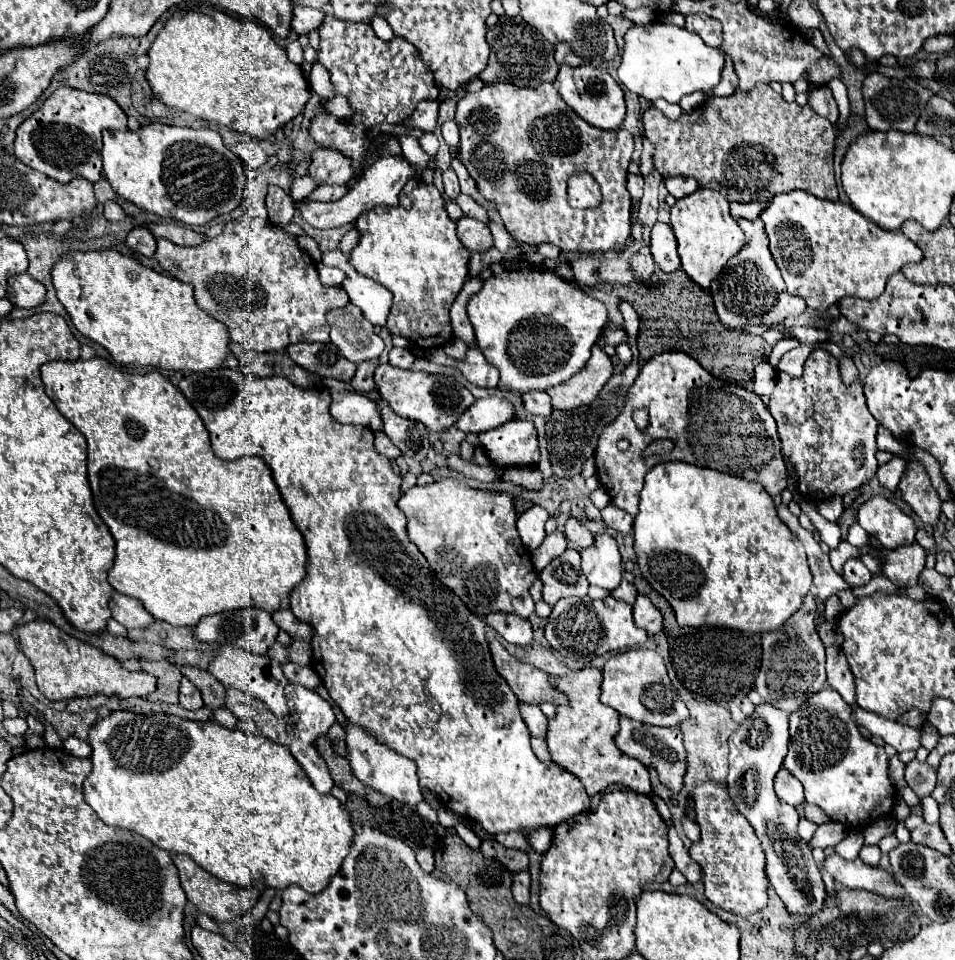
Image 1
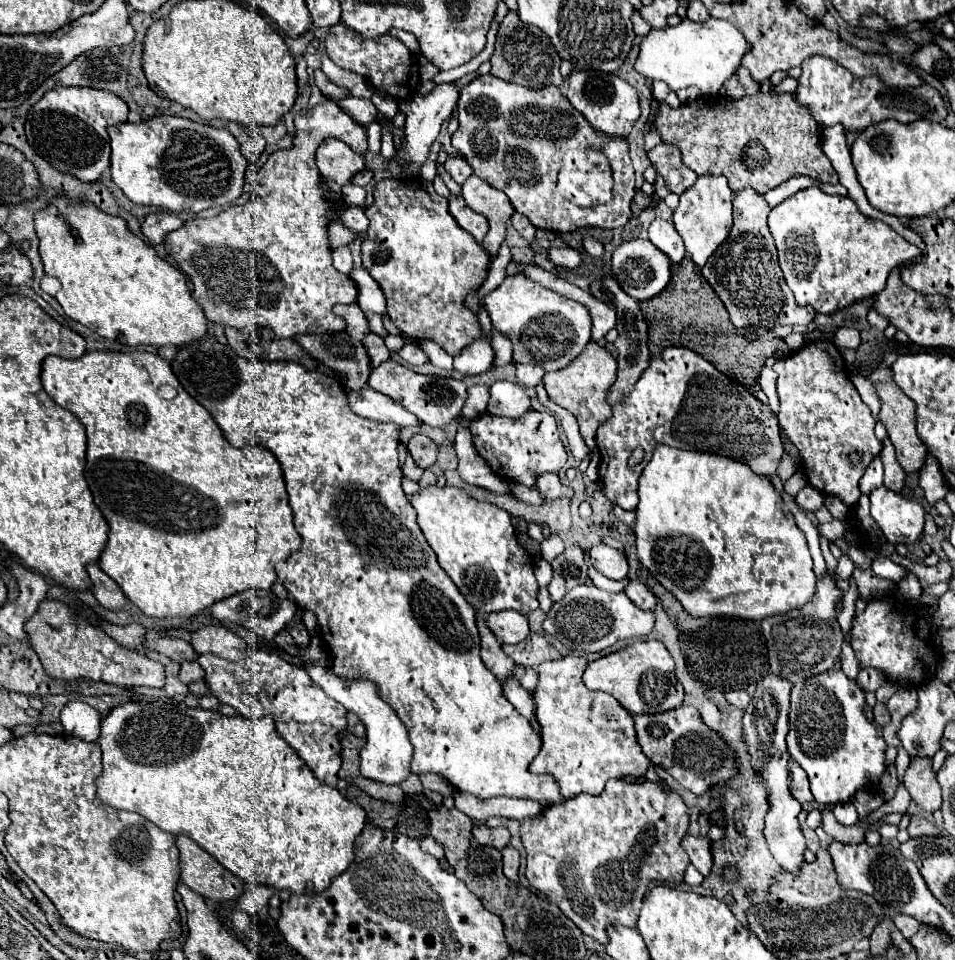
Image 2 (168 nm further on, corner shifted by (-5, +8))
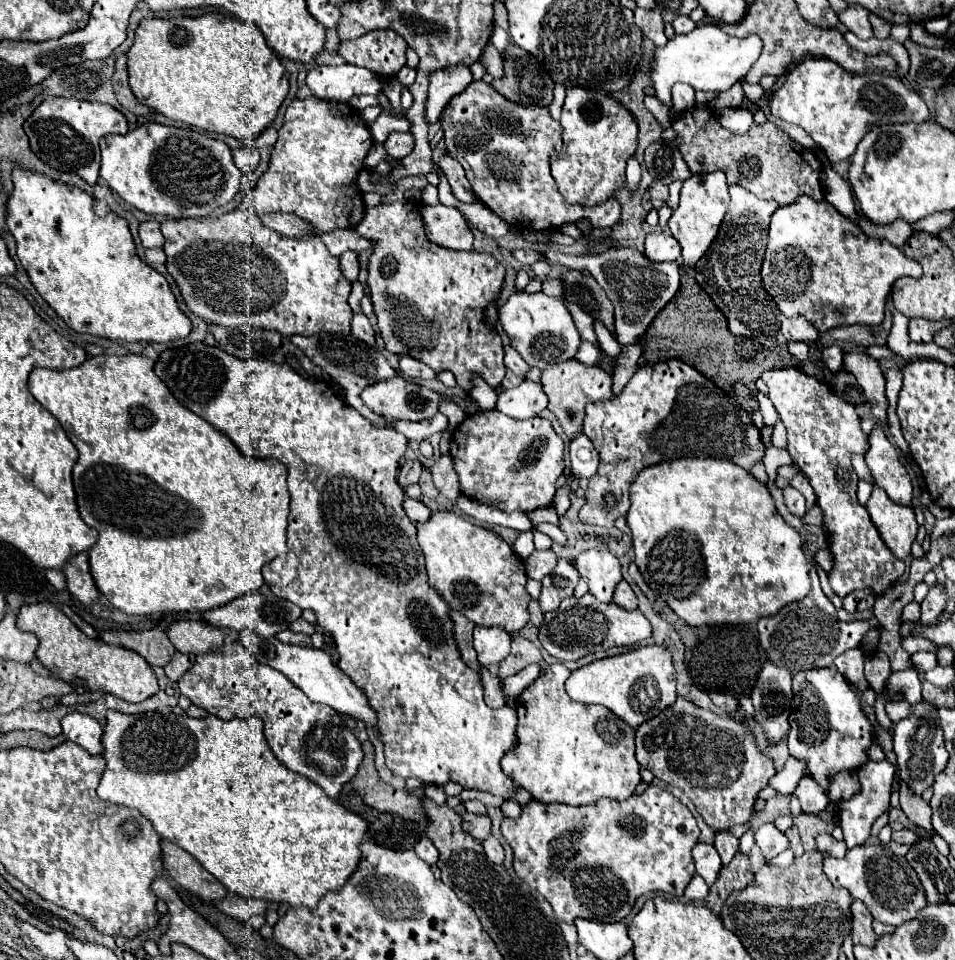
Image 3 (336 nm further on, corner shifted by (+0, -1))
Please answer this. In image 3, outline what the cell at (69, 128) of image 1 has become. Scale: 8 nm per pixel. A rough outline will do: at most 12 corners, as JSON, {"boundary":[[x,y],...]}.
{"boundary":[[51,96],[23,128],[47,166],[93,186],[99,140],[127,134],[107,104]]}

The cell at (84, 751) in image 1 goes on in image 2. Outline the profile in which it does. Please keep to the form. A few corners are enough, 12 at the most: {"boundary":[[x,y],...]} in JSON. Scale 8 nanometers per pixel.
{"boundary":[[70,701],[60,721],[68,735],[96,741],[100,715],[84,701]]}

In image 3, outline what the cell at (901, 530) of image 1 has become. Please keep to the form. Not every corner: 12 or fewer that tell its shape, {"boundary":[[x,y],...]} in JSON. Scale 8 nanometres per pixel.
{"boundary":[[879,486],[867,512],[901,560],[917,536],[913,508],[891,502]]}

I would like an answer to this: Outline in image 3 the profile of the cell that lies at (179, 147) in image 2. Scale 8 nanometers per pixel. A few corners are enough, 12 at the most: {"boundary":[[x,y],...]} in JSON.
{"boundary":[[147,122],[101,142],[101,172],[153,216],[233,200],[225,142]]}

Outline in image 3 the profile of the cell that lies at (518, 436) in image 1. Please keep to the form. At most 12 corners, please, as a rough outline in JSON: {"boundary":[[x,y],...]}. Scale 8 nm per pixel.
{"boundary":[[497,410],[451,438],[461,492],[505,512],[549,506],[563,440]]}

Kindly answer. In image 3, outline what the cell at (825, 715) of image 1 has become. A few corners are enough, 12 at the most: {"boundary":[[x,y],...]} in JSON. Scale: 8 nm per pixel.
{"boundary":[[793,678],[789,754],[829,794],[873,726],[845,678]]}

